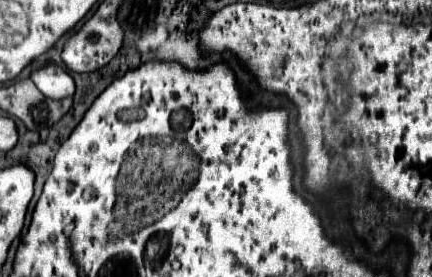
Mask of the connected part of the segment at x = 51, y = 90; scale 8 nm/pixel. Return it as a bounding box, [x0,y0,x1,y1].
[30,65,76,99]

